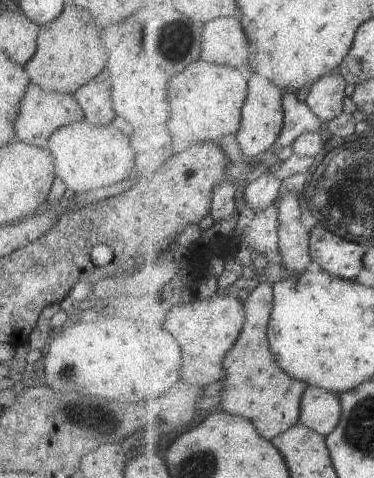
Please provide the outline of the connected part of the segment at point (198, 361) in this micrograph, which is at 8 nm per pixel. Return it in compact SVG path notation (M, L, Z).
M228 294L225 297L213 295L207 299L188 298L189 305L175 307L167 317L165 327L177 337L183 347L183 369L181 377L191 385L209 385L227 377L225 357L229 349L235 346L244 331L246 323L246 305L236 296Z

